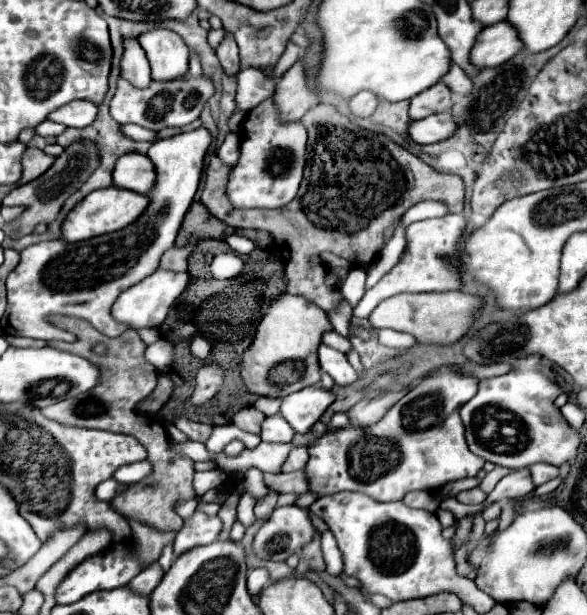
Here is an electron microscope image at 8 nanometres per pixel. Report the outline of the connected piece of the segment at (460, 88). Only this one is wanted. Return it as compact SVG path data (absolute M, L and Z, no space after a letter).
M456 63L450 65L448 75L442 77L442 83L456 95L464 95L466 91L470 93L470 89L472 89L472 81L466 77L466 73L462 73L462 69Z

